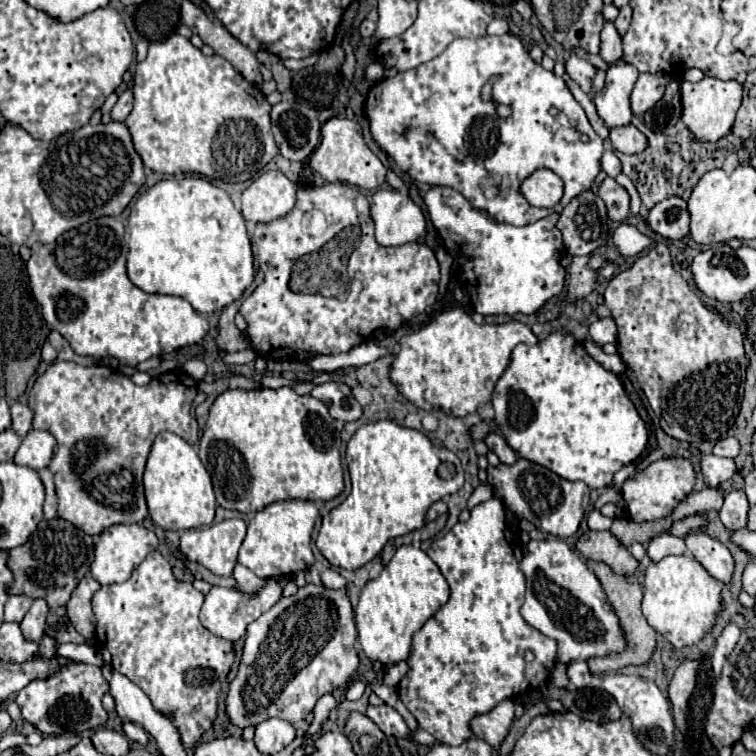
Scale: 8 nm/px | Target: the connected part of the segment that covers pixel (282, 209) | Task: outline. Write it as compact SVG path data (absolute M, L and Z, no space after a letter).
M266 171L242 193L242 215L246 221L272 221L286 215L296 203L296 183L282 171Z

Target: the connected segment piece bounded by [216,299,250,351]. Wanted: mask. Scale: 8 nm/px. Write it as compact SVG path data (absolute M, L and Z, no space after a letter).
M238 299L234 303L230 303L224 311L222 311L222 317L220 317L220 325L218 325L218 337L216 341L226 347L228 351L240 351L240 349L248 349L250 343L246 339L246 335L236 327L234 323L234 317L238 313L238 309L242 305L243 299Z

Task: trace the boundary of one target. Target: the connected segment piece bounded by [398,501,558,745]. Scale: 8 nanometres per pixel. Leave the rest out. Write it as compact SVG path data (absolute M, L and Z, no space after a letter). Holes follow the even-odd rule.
M484 501L472 509L468 521L456 523L446 535L432 541L428 557L440 567L450 585L450 599L442 605L424 627L412 637L412 651L408 655L408 673L398 683L398 695L408 711L418 721L418 727L436 737L438 743L456 745L468 739L468 719L490 711L496 703L512 699L528 687L538 687L558 661L558 641L530 627L522 615L520 605L524 599L526 577L520 569L522 553L518 551L518 539L506 527L502 501ZM524 651L534 653L534 661L524 661Z

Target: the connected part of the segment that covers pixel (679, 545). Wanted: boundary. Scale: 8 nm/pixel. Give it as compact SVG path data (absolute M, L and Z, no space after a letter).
M662 533L660 537L652 539L650 545L648 545L648 557L652 561L660 561L668 555L682 555L686 551L686 545L684 545L684 539L680 537L672 537L668 533Z

